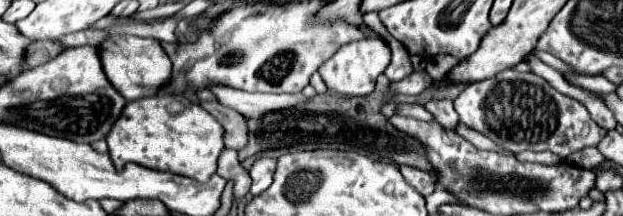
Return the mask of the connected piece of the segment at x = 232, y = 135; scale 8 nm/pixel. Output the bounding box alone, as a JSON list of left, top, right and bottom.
[200,102,248,150]

